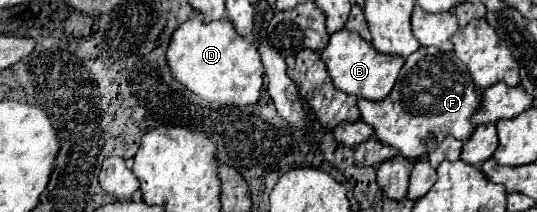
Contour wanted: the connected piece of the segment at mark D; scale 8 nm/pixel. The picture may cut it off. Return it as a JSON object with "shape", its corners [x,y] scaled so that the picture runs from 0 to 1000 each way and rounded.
{"shape":[[[371,75],[352,85],[322,160],[311,283],[322,358],[382,472],[438,500],[460,500],[482,472],[490,396],[490,302],[482,283],[482,245],[467,189],[441,160],[426,85],[400,104],[378,104]]]}

